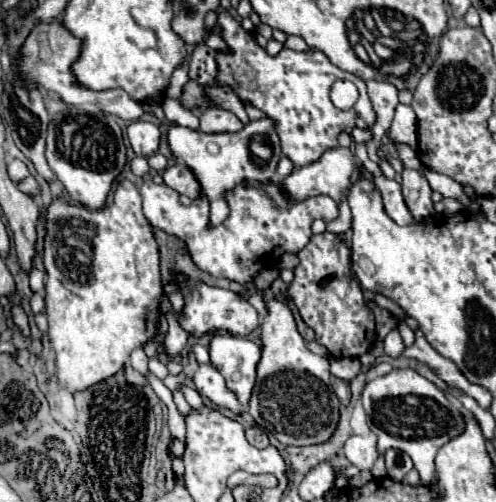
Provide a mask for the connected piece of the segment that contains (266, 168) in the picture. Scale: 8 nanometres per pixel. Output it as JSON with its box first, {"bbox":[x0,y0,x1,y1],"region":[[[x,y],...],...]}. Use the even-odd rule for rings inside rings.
{"bbox":[167,118,283,226],"region":[[[269,118],[249,122],[243,130],[221,136],[171,124],[167,140],[173,156],[195,174],[203,196],[209,200],[209,226],[217,226],[229,216],[229,204],[225,202],[225,192],[231,192],[235,186],[243,182],[259,182],[259,184],[271,182],[277,162],[283,156],[279,136],[273,128],[273,120]]]}

